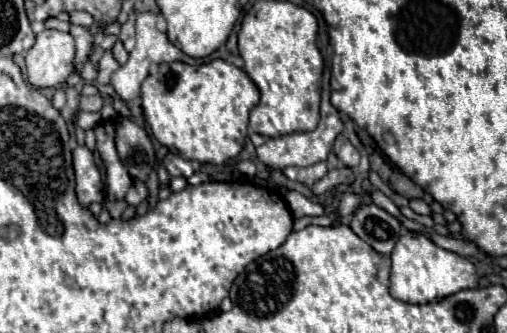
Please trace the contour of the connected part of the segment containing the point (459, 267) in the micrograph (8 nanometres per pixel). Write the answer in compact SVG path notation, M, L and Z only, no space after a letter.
M408 232L398 238L392 252L392 274L390 274L390 294L408 304L428 304L438 302L450 294L466 288L478 286L478 274L468 258L448 252L436 246L428 236Z

